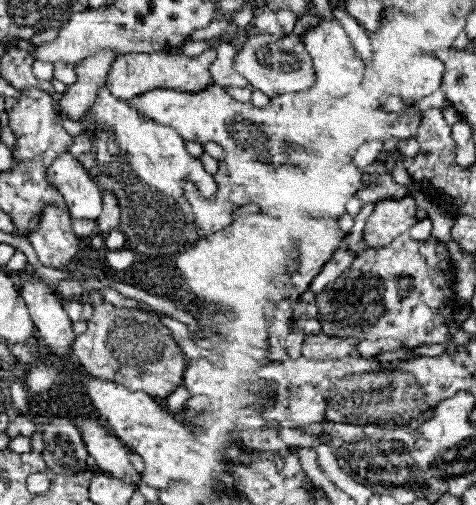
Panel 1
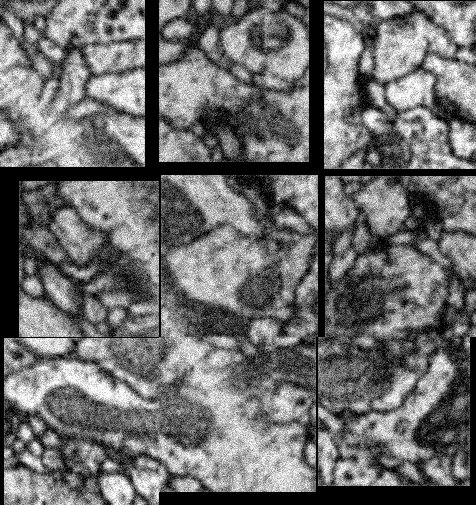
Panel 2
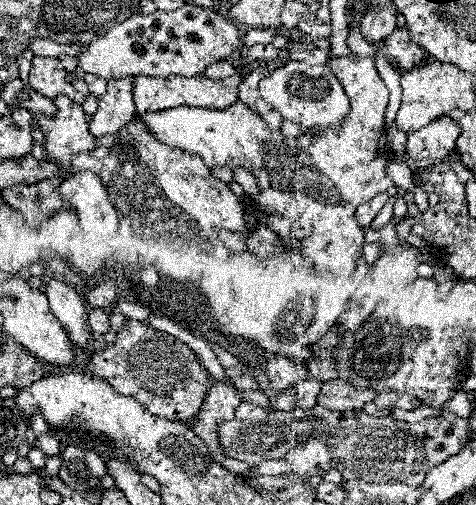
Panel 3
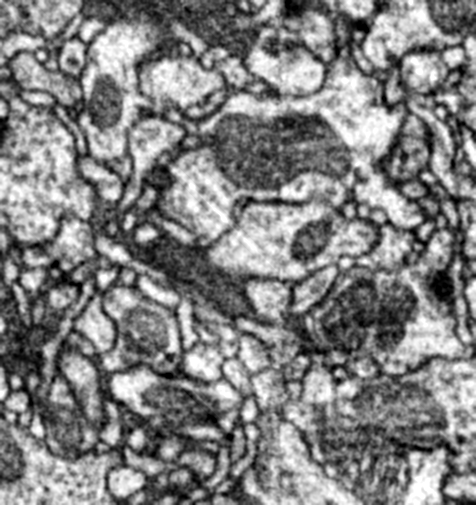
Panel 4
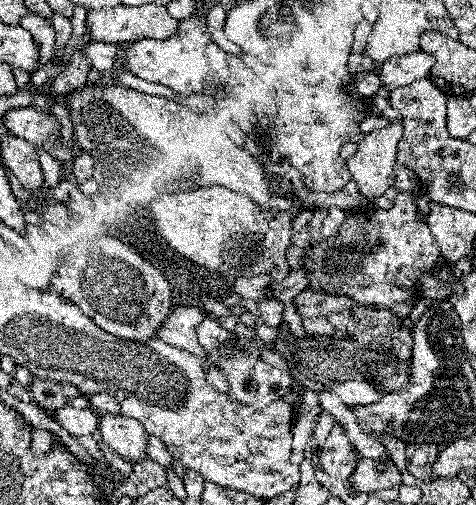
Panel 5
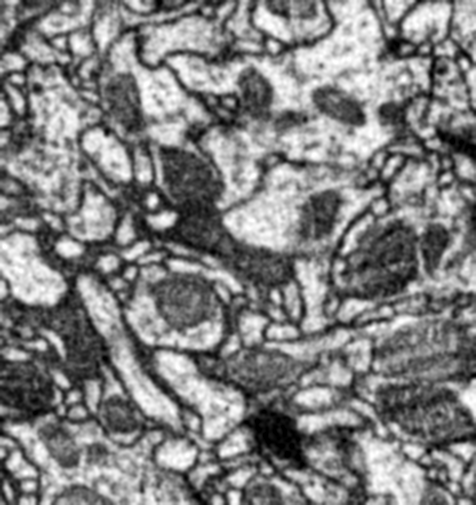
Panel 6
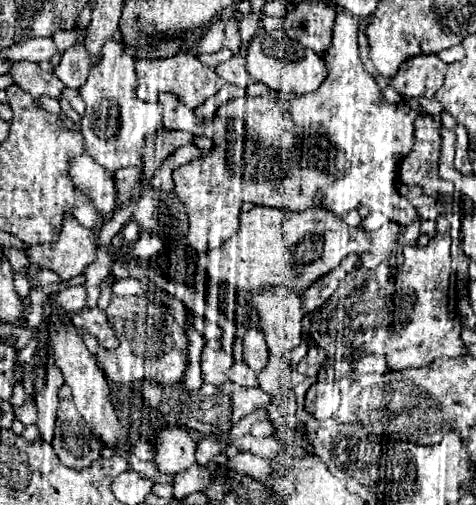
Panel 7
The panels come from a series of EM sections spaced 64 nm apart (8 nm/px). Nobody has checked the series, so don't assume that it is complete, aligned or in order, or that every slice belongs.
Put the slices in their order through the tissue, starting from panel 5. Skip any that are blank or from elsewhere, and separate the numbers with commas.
5, 2, 3, 1, 6, 7, 4

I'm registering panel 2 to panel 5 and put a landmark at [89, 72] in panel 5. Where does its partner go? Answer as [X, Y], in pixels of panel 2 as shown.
[83, 109]

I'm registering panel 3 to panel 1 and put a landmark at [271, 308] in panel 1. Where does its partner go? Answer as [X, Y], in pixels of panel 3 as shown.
[289, 357]

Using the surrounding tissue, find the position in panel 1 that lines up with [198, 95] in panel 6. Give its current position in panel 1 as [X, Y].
[175, 136]

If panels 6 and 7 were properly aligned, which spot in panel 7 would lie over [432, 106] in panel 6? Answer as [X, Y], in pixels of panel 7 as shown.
[414, 165]

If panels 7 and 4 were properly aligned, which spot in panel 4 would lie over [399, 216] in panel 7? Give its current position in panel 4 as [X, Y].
[395, 215]

